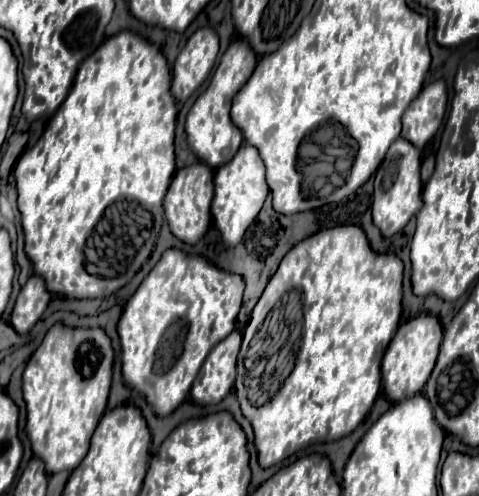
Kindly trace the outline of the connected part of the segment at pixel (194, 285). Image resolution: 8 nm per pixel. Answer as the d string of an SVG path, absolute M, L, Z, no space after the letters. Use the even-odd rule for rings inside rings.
M168 249L150 275L142 281L138 291L126 303L118 323L122 343L122 375L124 383L146 397L158 417L174 413L190 393L192 381L204 363L204 357L236 327L236 315L242 305L244 281L240 275L224 273L202 257L186 255L178 249Z

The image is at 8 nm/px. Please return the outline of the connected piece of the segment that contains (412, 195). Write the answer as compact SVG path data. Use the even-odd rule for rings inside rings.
M398 139L386 153L380 169L374 175L374 203L372 219L384 237L392 237L406 227L406 223L422 207L422 181L420 181L420 151L404 139Z

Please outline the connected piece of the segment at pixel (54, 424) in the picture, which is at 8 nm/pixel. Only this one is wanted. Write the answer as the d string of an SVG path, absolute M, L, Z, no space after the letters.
M60 323L46 333L42 345L30 357L22 379L24 401L28 407L26 435L34 455L44 461L48 475L60 471L72 473L72 469L86 457L90 437L106 411L112 363L112 343L104 331L68 329Z

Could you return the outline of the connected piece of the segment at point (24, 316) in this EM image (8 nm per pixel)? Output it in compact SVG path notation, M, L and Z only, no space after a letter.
M32 275L16 299L16 307L10 317L12 327L22 335L30 333L32 327L42 319L50 299L52 299L52 295L48 293L44 281L36 275Z

